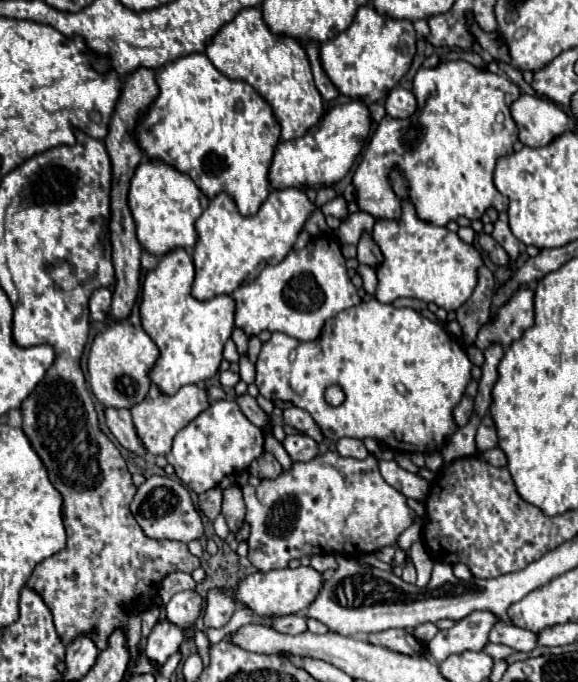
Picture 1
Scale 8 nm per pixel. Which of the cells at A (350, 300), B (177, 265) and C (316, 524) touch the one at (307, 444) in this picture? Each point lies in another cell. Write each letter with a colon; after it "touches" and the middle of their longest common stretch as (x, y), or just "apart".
A: apart
B: apart
C: touches (307, 460)

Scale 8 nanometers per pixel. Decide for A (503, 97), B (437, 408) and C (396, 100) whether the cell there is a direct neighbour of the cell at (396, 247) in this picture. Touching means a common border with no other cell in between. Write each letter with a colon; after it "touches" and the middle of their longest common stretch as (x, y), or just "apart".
A: touches (407, 200)
B: touches (382, 302)
C: apart

